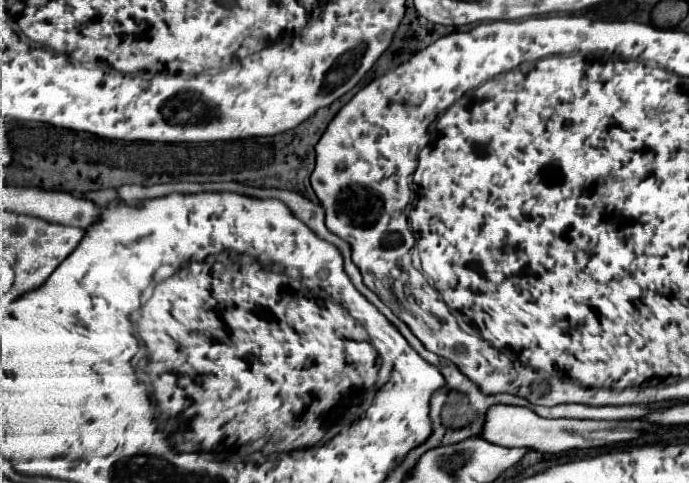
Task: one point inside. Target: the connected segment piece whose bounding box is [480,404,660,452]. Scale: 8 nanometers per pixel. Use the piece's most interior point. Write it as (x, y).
(511, 426)

